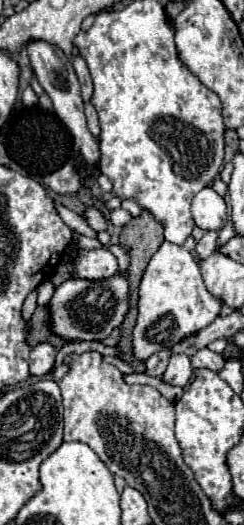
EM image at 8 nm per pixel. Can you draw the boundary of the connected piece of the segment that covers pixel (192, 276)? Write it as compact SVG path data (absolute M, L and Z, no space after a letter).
M165 242L159 246L149 266L145 268L145 274L139 284L137 310L139 312L137 312L137 322L131 334L131 348L133 348L133 356L145 362L153 352L159 352L163 348L163 344L157 344L151 340L151 332L155 330L155 324L161 318L171 316L173 320L171 338L175 344L175 342L181 342L185 336L191 336L201 328L209 326L215 320L215 316L219 316L221 300L217 300L213 294L207 292L199 272L199 260L191 256L191 252L187 252L183 246Z

